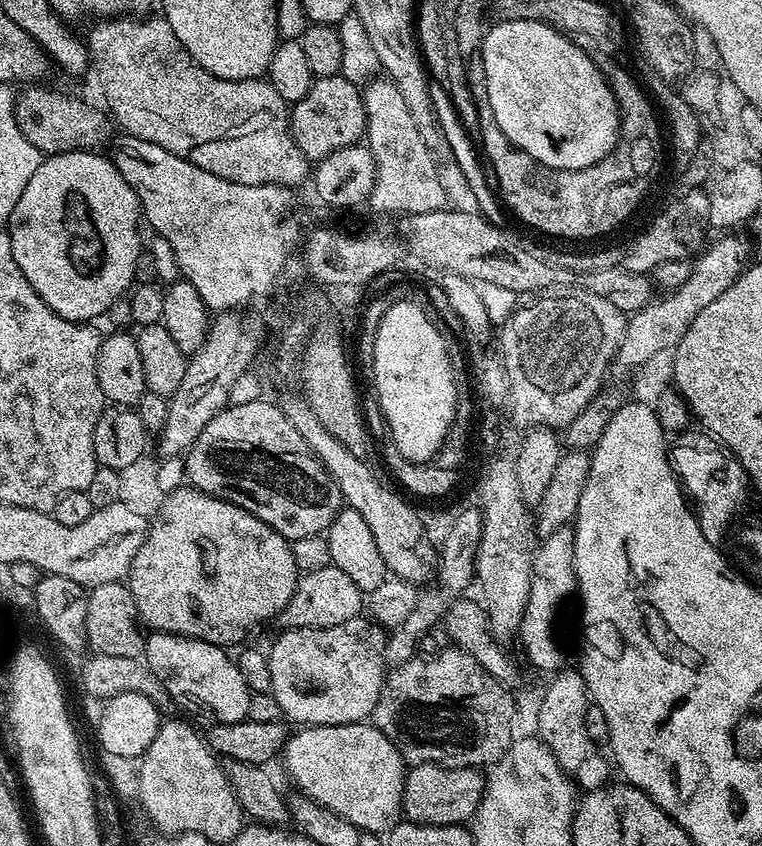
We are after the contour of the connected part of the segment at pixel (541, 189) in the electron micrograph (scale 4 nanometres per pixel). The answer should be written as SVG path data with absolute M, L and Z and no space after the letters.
M473 54L467 57L466 65L470 94L473 95L474 105L477 106L482 132L482 156L490 171L498 176L498 196L509 213L512 211L522 223L557 238L563 238L567 233L600 232L601 229L612 227L618 220L628 220L628 209L637 204L637 196L644 191L650 175L657 174L656 163L660 160L660 124L656 121L656 112L652 109L647 94L640 89L641 81L636 76L628 80L632 72L624 76L624 84L616 84L620 92L613 92L614 98L620 96L620 101L616 103L620 111L620 135L611 152L603 156L597 164L585 168L551 168L508 141L502 126L498 126L494 110L490 106L490 94L486 94L486 70L482 58Z

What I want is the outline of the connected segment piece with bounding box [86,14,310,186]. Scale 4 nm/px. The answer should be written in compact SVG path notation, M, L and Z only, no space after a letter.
M131 15L100 18L86 35L88 59L94 72L96 68L100 88L108 99L107 111L114 117L115 123L119 127L121 124L124 127L121 129L127 135L154 142L154 146L162 146L162 150L235 184L297 186L307 176L309 179L310 161L294 142L290 108L278 90L274 90L274 86L264 78L220 80L192 60L163 15L152 15L143 18L133 18Z

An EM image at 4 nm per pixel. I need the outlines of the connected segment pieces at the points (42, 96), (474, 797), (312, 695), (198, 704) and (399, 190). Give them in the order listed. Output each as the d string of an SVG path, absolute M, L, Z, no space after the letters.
M28 86L15 97L16 125L21 134L45 157L57 156L63 152L87 152L100 150L113 139L113 121L107 111L95 108L78 97L68 97L64 92L55 92L44 86Z
M418 764L409 767L404 778L403 815L414 824L467 825L475 817L482 802L485 783L485 773L478 768L448 768L445 764Z
M361 614L342 622L338 626L329 628L290 628L281 631L281 636L272 644L272 649L267 649L266 655L270 662L270 682L272 683L271 692L274 698L278 698L278 706L285 717L289 716L292 720L297 720L300 726L319 726L321 724L359 724L367 721L371 717L374 706L380 697L380 691L384 685L386 675L386 665L384 662L384 641L385 633L379 624L373 622L367 615Z
M153 631L151 635L145 639L142 659L165 687L176 708L213 716L211 719L218 724L236 724L248 719L252 693L246 682L242 682L235 659L228 657L221 645L173 632Z
M370 79L362 88L364 109L368 119L366 146L371 150L376 163L376 181L374 190L367 198L367 207L372 207L376 212L404 212L403 214L408 216L441 211L448 204L448 198L445 190L442 190L441 180L438 179L434 158L431 157L430 150L426 148L422 135L418 134L418 129L414 126L413 115L410 114L405 99L398 94L398 86L395 85L394 80L380 79Z

